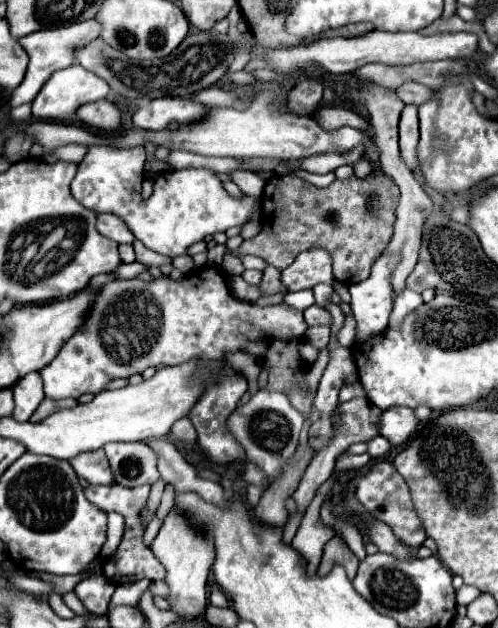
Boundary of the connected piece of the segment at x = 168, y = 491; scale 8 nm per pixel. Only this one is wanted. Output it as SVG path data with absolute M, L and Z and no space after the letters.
M168 484L163 492L160 505L157 509L157 516L160 520L160 524L163 523L163 519L166 517L169 509L173 506L174 495L172 485Z

